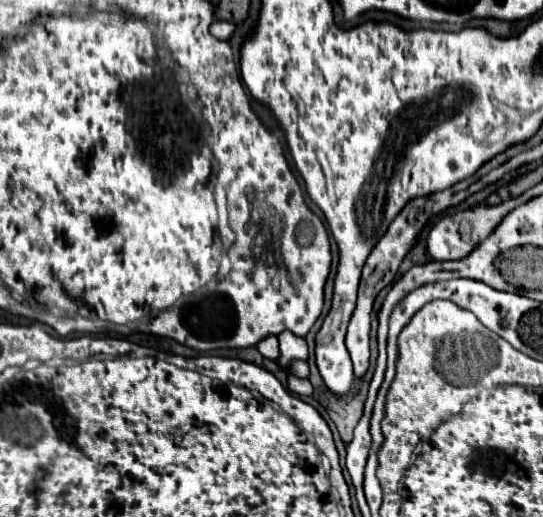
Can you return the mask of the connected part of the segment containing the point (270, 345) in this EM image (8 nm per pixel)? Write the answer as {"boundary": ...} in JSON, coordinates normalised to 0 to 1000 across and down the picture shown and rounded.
{"boundary":[[[490,650],[490,654],[483,654],[475,665],[471,665],[471,673],[479,677],[479,685],[486,689],[486,692],[494,692],[494,696],[508,696],[512,692],[512,654],[508,650]]]}

